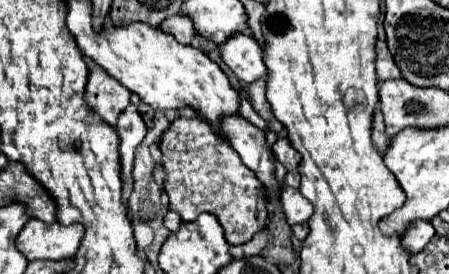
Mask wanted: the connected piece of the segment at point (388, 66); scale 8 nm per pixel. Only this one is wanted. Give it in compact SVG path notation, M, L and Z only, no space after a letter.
M376 40L376 74L380 80L390 80L390 78L400 78L400 70L392 60L392 54L386 46L384 40Z

